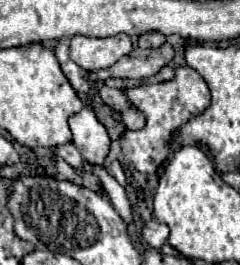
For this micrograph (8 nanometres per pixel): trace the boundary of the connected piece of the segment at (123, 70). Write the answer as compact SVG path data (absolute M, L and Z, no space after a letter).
M164 43L160 49L132 49L110 69L90 73L92 81L104 81L106 77L122 77L122 79L146 79L156 75L162 67L166 67L174 57L174 49L170 43Z

